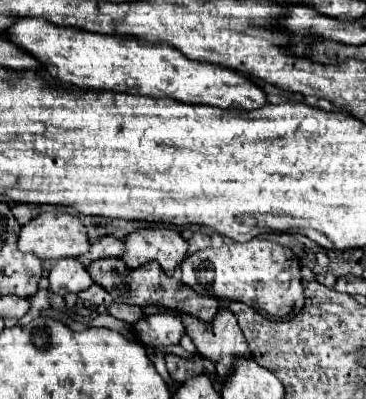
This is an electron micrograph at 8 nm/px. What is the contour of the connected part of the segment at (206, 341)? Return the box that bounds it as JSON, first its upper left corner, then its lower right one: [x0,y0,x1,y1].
[181,309,251,381]

